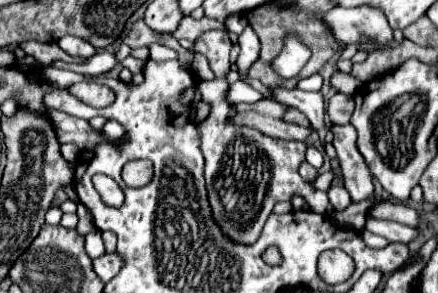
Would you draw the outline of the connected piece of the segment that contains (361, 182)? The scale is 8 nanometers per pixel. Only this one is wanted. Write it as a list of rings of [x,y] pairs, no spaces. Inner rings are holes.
[[[333,125],[331,127],[335,139],[333,145],[337,149],[337,157],[341,163],[341,173],[345,179],[345,189],[349,191],[353,203],[359,203],[373,195],[371,173],[357,149],[357,131],[353,125]]]

